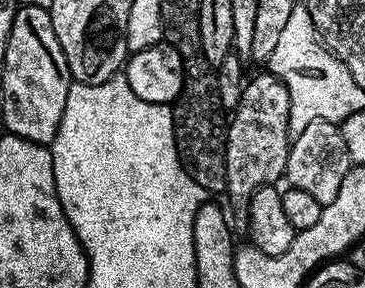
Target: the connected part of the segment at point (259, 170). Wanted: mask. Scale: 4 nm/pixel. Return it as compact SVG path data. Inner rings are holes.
M269 72L258 74L247 81L242 88L239 106L228 118L226 127L226 188L225 193L231 194L239 204L245 203L262 186L277 183L285 175L288 164L288 152L292 135L290 132L290 101L288 90L276 75Z

